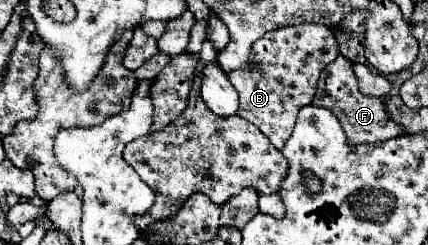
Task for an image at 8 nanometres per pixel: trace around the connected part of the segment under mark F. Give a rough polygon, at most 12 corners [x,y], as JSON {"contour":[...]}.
{"contour":[[353,62],[323,68],[313,106],[341,122],[351,146],[405,134],[383,98],[365,96]]}

